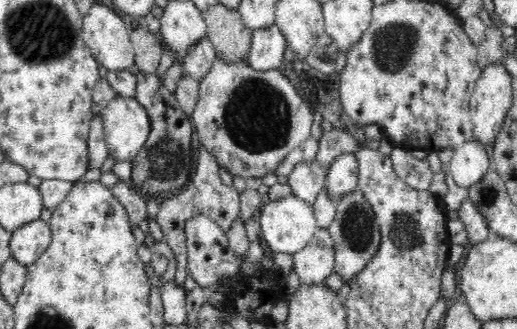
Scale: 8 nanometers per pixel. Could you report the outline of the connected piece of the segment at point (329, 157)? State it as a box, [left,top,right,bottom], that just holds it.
[316,129,361,166]

